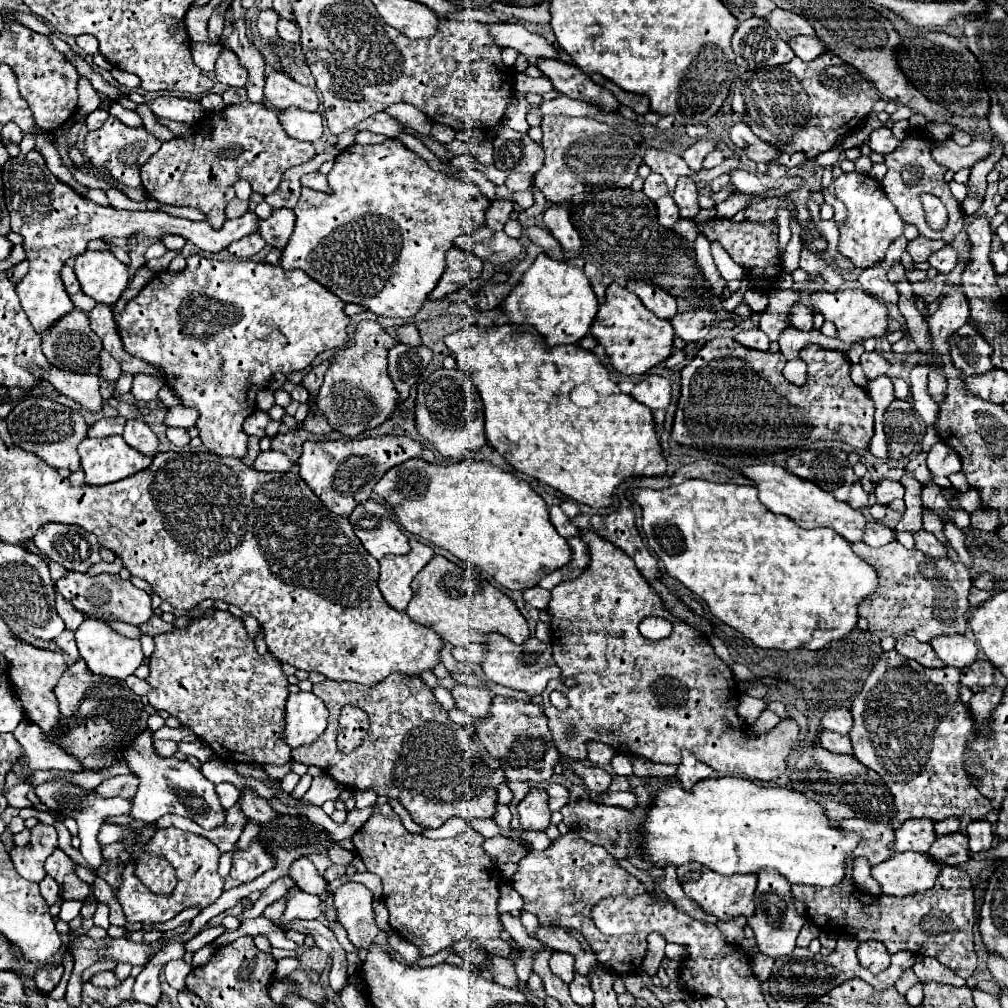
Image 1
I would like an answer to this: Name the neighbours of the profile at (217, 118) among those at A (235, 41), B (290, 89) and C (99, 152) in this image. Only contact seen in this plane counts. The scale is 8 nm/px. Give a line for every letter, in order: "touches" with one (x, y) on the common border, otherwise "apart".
A: touches (255, 103)
B: touches (272, 108)
C: touches (145, 163)

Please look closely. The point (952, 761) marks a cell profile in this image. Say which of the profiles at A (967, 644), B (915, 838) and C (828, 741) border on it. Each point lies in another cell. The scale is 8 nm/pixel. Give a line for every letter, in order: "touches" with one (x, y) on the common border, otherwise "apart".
A: touches (953, 667)
B: touches (917, 817)
C: touches (852, 744)

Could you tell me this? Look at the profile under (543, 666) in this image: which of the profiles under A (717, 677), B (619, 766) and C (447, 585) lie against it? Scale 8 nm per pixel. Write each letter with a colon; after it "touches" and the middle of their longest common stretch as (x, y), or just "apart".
A: touches (553, 658)
B: apart
C: touches (506, 637)

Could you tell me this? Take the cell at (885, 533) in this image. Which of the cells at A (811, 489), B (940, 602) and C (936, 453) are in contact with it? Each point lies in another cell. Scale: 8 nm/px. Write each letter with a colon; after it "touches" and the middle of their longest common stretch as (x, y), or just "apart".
A: touches (864, 531)
B: touches (877, 546)
C: apart

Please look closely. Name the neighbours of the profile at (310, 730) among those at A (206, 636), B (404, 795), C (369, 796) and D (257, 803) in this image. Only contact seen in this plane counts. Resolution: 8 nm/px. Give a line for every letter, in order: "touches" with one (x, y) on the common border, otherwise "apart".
A: touches (284, 721)
B: touches (327, 721)
C: apart
D: apart

